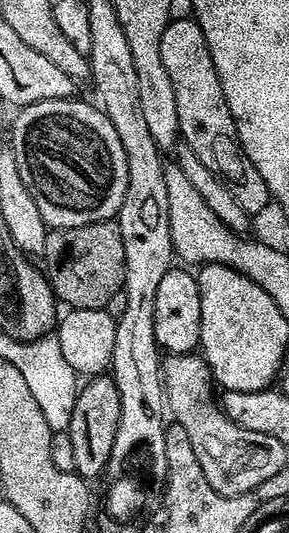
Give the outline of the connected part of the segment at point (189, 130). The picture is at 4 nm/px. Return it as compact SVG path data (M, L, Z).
M193 16L170 20L164 27L164 35L160 35L160 59L168 70L168 79L172 79L172 91L176 91L181 140L236 195L236 203L246 213L253 215L264 209L272 199L270 188L260 179L260 171L256 171L252 159L244 155L232 111L228 111L228 99L224 99L224 87L220 87L220 75L216 75L216 63L212 63L212 51L208 51L208 39L204 39L204 31L200 31Z

